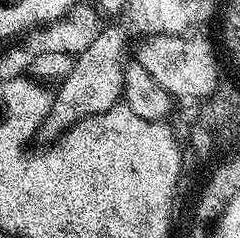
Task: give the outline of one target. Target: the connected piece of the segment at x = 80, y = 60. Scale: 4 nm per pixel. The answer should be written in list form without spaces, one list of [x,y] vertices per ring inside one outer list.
[[[100,28],[96,39],[83,53],[76,56],[72,63],[72,71],[64,77],[59,86],[59,95],[54,96],[49,107],[46,128],[66,131],[87,117],[101,115],[105,111],[116,108],[125,93],[125,82],[128,70],[123,70],[123,60],[127,53],[123,50],[123,41],[115,29]]]

